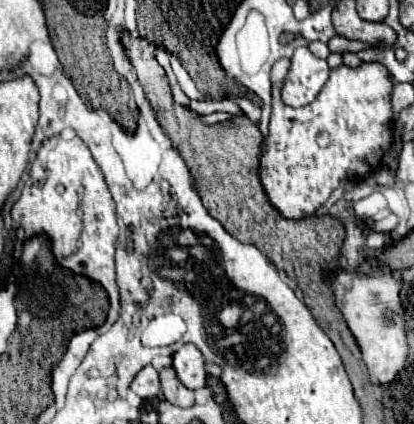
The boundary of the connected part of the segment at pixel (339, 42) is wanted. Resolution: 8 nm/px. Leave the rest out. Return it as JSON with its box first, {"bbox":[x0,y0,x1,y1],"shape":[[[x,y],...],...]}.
{"bbox":[328,36,370,52],"shape":[[[334,36],[328,40],[328,48],[330,48],[330,52],[358,52],[362,48],[370,48],[370,44],[358,44],[358,42],[352,42],[348,38]]]}

